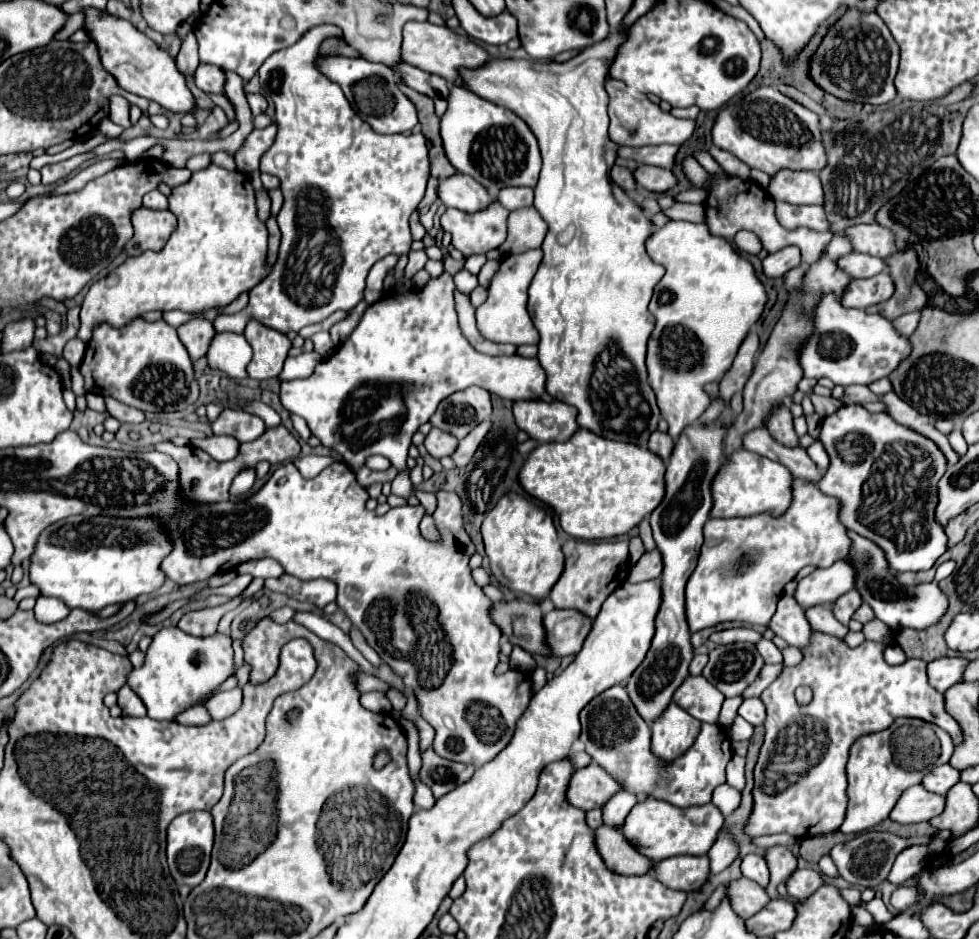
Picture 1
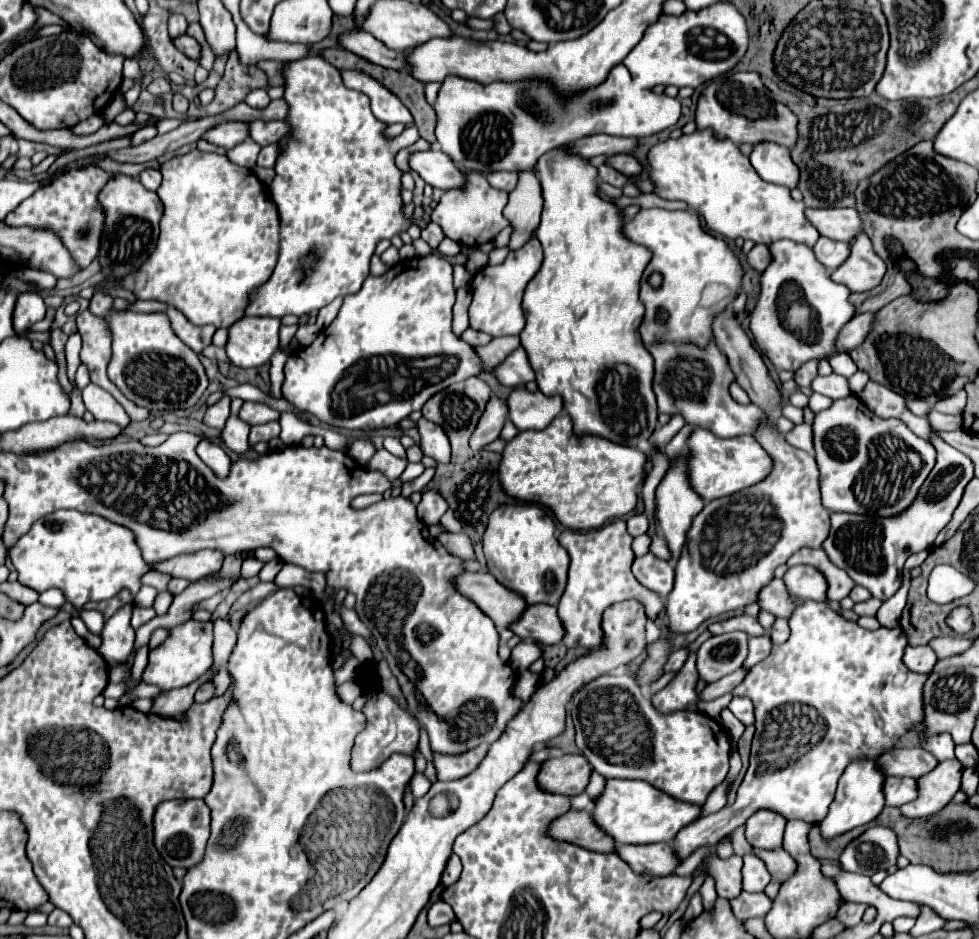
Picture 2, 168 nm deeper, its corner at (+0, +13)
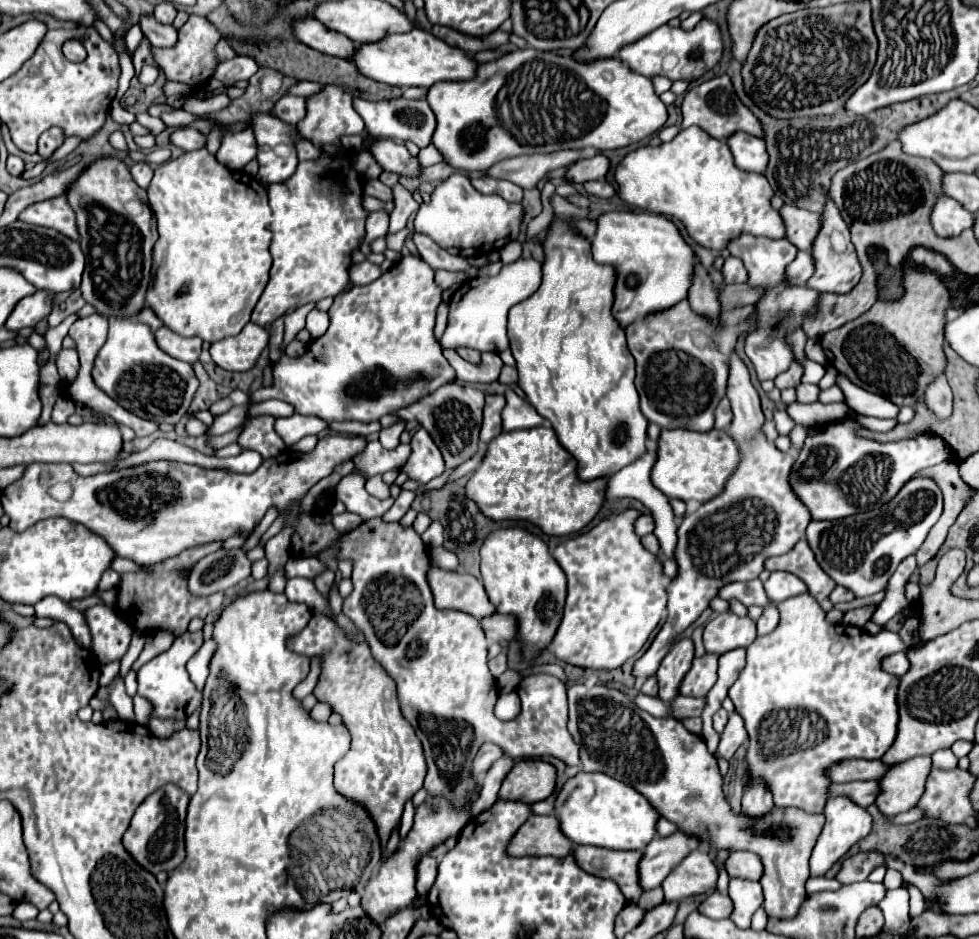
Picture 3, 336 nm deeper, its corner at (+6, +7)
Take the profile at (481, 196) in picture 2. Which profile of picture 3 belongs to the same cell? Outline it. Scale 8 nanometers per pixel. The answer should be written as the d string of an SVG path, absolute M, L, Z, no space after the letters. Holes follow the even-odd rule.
M451 174L447 180L439 182L431 194L429 202L423 202L415 216L415 232L429 236L437 242L437 246L465 256L481 256L483 252L503 248L505 244L517 240L521 222L523 222L523 206L505 202L497 194L481 194L477 192L465 174Z

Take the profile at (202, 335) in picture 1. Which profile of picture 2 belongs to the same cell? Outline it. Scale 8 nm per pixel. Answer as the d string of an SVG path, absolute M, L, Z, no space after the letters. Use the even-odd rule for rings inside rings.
M169 308L167 310L167 316L171 318L171 324L173 324L173 330L175 334L191 348L195 350L197 354L207 348L211 344L211 338L215 334L215 326L207 324L207 326L195 326L191 324L187 318L183 318L183 314L177 310L177 308Z

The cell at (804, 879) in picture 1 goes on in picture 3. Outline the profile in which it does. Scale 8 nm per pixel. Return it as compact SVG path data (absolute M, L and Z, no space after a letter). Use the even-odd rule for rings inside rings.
M731 852L725 860L725 870L729 878L759 880L763 874L763 864L761 858L753 852Z

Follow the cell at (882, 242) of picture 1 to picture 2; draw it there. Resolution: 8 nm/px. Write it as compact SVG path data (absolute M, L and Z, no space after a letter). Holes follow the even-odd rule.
M807 208L805 214L821 236L833 240L851 242L859 232L863 232L863 220L859 220L855 208Z

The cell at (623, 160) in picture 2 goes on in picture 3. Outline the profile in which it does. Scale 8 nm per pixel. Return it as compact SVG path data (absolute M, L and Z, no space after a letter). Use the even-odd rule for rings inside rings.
M595 154L593 158L583 158L583 160L577 160L573 162L573 166L567 168L565 172L565 178L567 182L575 182L575 184L583 184L587 180L599 180L599 178L605 178L609 170L609 162L603 154Z

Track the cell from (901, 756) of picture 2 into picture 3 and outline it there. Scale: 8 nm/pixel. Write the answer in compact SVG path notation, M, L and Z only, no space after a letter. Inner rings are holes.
M845 760L829 768L827 778L831 782L853 782L853 780L879 780L889 766L879 760Z

